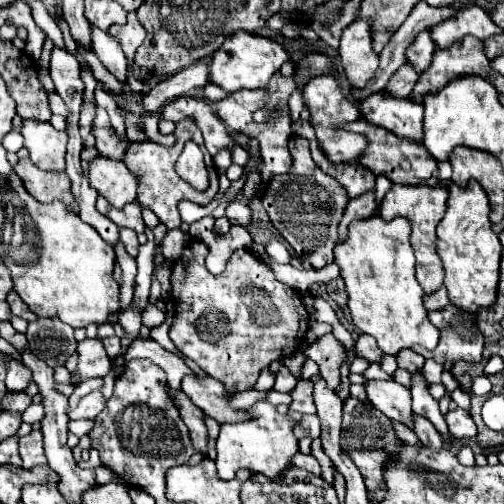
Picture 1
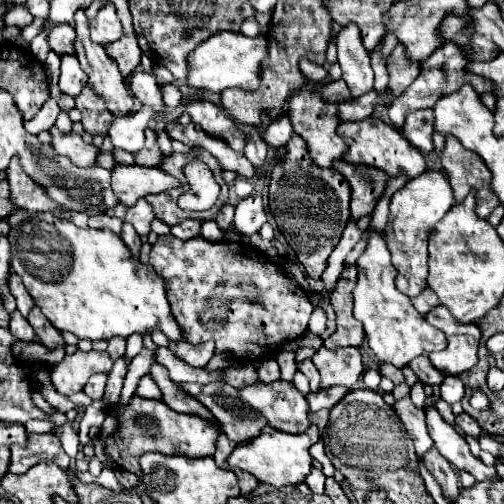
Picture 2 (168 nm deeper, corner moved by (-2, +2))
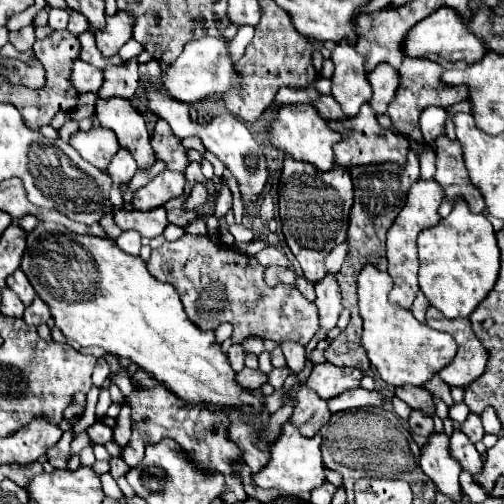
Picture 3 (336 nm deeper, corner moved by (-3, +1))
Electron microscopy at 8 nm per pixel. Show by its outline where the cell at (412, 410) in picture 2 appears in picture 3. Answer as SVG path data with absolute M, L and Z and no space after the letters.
M432 431L426 439L428 443L420 447L420 467L442 493L458 503L462 495L458 475L462 469L448 453L448 435Z

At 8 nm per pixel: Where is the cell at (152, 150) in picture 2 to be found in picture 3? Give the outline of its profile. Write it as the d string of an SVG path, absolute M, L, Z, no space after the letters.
M158 119L156 127L154 127L152 149L156 153L156 159L162 161L166 165L166 169L170 169L170 171L186 169L186 165L188 165L186 149L182 147L180 139L174 137L170 125L166 125L166 121L162 121L162 119Z

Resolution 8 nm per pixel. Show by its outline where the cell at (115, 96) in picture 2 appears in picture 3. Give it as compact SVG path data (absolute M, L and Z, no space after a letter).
M98 97L94 109L100 125L114 131L118 141L132 151L138 169L146 169L156 161L154 151L150 147L150 135L144 117L132 105L132 101L122 101L122 97L102 101L102 97Z

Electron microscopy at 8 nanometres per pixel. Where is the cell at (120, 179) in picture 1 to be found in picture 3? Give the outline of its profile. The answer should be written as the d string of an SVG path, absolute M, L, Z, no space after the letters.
M162 171L148 185L134 191L132 207L138 211L148 211L180 195L184 195L184 175L176 171Z

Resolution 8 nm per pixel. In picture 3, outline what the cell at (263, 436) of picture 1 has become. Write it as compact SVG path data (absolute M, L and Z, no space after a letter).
M286 423L282 427L282 433L278 435L278 441L270 443L270 461L260 469L260 473L252 475L254 483L262 489L276 489L282 493L296 495L300 499L308 499L310 491L324 483L324 471L322 471L322 455L320 455L320 443L322 437L314 435L312 439L306 439L298 433L298 429L292 423Z

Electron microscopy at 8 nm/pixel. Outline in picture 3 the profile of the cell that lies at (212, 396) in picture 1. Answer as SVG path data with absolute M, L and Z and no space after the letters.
M306 385L290 387L284 393L284 403L294 403L294 413L290 415L290 423L294 423L304 437L314 437L322 425L328 423L330 411L324 399L320 399L312 389Z

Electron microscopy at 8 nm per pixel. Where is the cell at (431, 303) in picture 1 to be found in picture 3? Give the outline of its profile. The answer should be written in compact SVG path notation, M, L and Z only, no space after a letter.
M418 291L418 295L416 295L414 305L412 305L412 309L410 309L410 311L414 313L414 317L416 317L420 323L424 323L424 315L426 315L428 305L430 305L430 301L426 301L426 295L424 295L422 291Z

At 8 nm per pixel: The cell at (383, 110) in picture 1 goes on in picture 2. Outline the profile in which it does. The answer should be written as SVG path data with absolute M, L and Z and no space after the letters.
M425 110L425 112L411 112L405 128L403 128L403 136L415 146L419 148L423 154L433 152L433 136L435 128L433 128L433 112Z

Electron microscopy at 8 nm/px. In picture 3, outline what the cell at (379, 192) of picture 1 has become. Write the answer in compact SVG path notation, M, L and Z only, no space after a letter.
M346 242L336 246L326 257L325 269L327 273L338 273L341 269L341 266L344 262L346 253L348 251L348 245Z

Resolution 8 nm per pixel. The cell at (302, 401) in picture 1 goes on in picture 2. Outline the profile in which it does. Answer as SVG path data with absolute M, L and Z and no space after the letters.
M333 386L333 388L325 388L325 390L319 390L319 392L311 392L307 394L307 402L309 402L309 408L311 412L317 412L317 410L331 410L345 394L349 392L349 388L341 388L341 386Z

